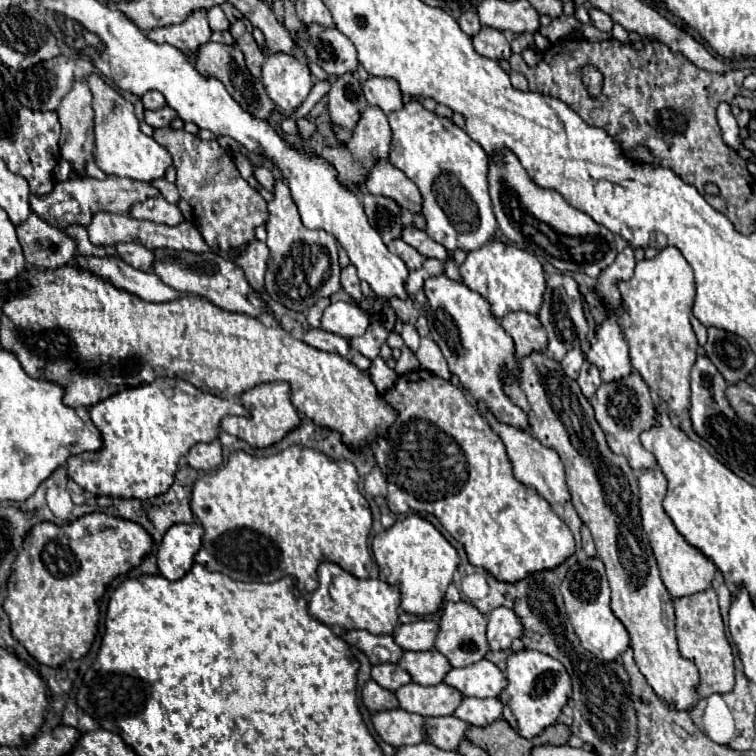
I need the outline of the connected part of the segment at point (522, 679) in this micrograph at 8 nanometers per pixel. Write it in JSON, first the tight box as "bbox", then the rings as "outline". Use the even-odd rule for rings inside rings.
{"bbox":[500,650,572,738],"outline":[[[538,650],[514,652],[506,664],[508,664],[506,668],[508,686],[500,694],[500,702],[504,704],[504,718],[520,736],[534,738],[546,726],[556,724],[562,708],[566,706],[572,694],[570,676],[562,662]]]}

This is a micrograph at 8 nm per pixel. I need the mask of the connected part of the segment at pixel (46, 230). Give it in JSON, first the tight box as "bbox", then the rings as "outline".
{"bbox":[16,212,76,270],"outline":[[[32,212],[26,222],[16,226],[16,234],[30,266],[40,266],[46,270],[52,266],[64,266],[74,258],[76,244],[58,226],[40,222],[40,218]]]}

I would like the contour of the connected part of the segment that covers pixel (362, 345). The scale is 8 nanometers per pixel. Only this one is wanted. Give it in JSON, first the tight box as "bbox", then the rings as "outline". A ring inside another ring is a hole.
{"bbox":[350,322,388,360],"outline":[[[376,322],[376,324],[370,324],[362,336],[352,338],[350,346],[360,354],[364,354],[366,358],[374,360],[380,354],[380,346],[386,342],[386,338],[388,338],[386,328],[382,326],[382,322]]]}

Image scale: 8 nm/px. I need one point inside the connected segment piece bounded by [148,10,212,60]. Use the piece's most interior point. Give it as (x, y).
(194, 31)

